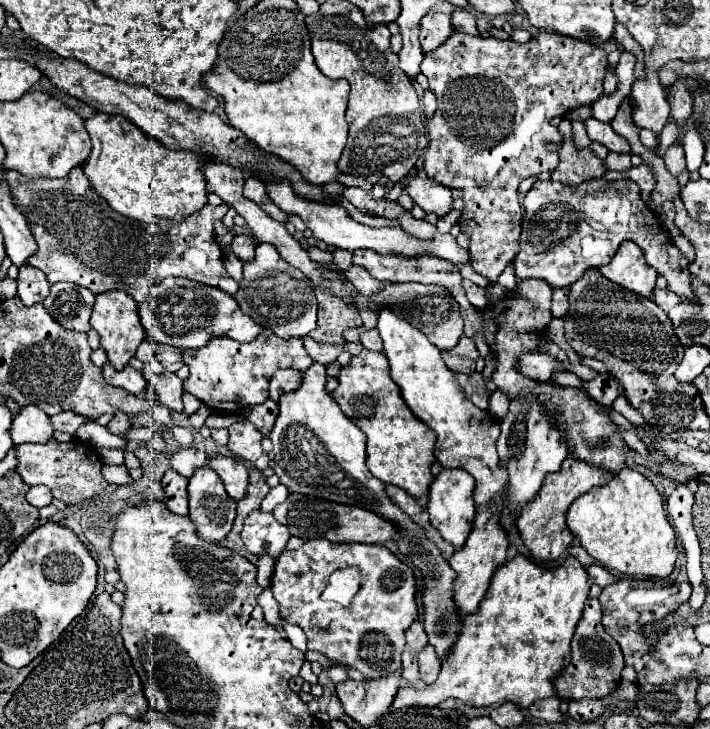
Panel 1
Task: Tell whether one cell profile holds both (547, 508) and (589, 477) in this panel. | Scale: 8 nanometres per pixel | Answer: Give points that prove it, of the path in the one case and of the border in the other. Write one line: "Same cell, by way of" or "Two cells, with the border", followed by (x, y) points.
Same cell, by way of (557, 504)

